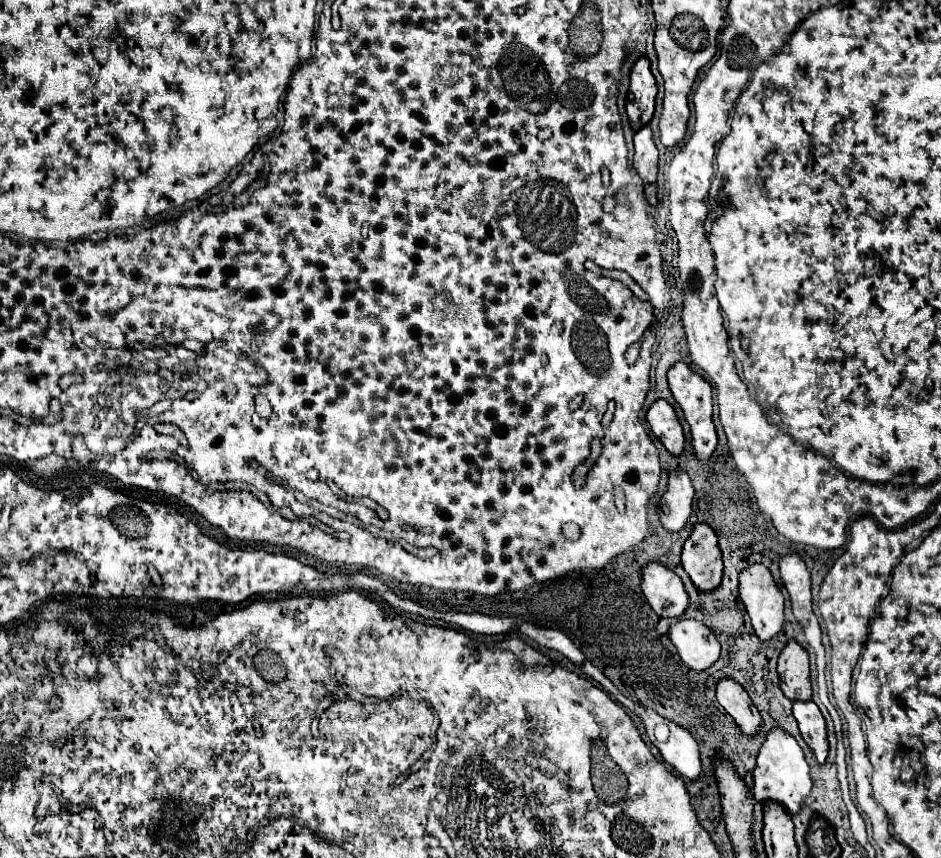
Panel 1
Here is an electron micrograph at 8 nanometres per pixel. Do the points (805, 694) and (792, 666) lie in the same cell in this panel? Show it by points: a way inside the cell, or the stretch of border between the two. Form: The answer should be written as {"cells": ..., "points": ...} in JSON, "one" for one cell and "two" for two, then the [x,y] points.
{"cells":"one","points":[[802,680]]}

